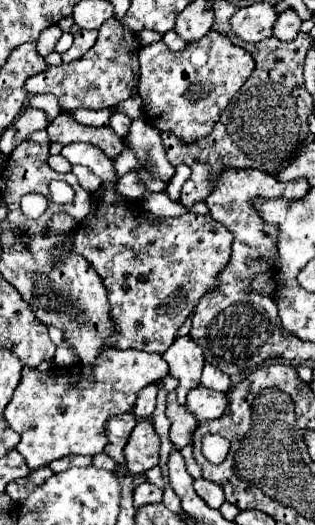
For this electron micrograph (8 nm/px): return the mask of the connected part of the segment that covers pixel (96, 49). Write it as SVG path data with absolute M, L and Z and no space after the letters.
M109 19L105 21L105 25L101 25L97 43L81 59L73 63L61 63L57 67L47 67L43 73L29 77L25 81L25 89L31 95L53 93L59 99L59 105L63 111L115 107L117 103L137 95L139 49L141 49L141 43L137 41L137 35L125 29L117 19Z

